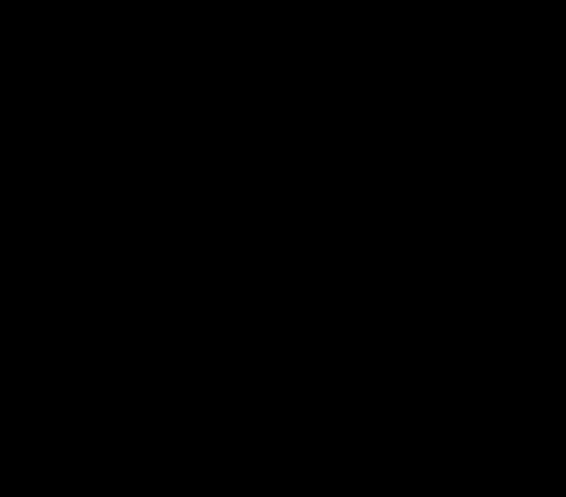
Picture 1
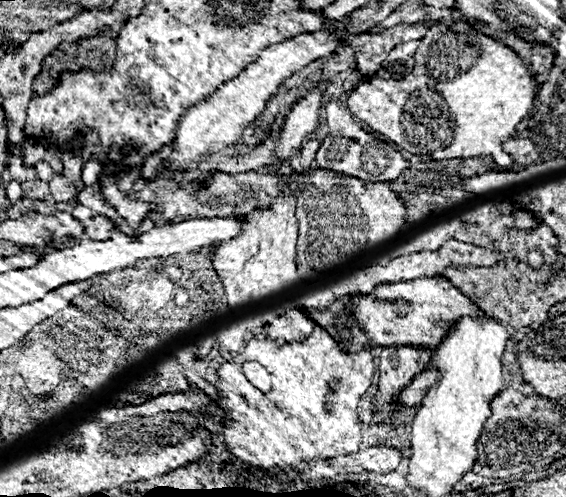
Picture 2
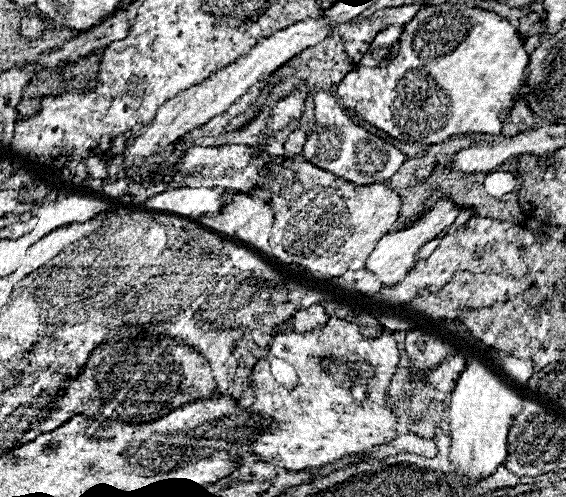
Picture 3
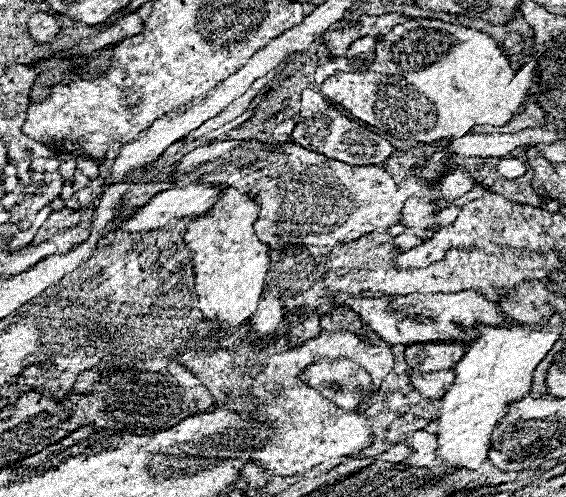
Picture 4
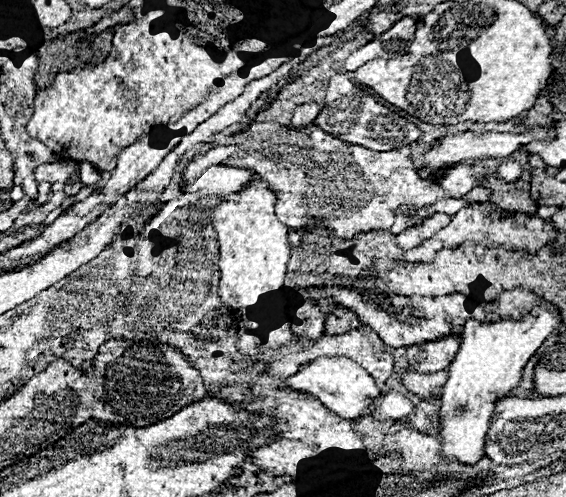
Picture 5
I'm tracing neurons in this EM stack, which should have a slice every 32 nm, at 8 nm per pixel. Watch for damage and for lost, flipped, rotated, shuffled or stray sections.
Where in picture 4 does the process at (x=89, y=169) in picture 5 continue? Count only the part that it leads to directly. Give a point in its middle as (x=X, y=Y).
(x=90, y=167)

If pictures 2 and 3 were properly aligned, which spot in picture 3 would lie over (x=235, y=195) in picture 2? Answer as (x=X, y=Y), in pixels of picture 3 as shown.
(x=205, y=168)

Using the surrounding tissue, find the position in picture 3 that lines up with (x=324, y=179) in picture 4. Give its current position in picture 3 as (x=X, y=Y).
(x=331, y=201)

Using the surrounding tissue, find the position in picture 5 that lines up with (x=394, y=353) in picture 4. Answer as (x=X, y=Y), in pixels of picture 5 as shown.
(x=395, y=357)

